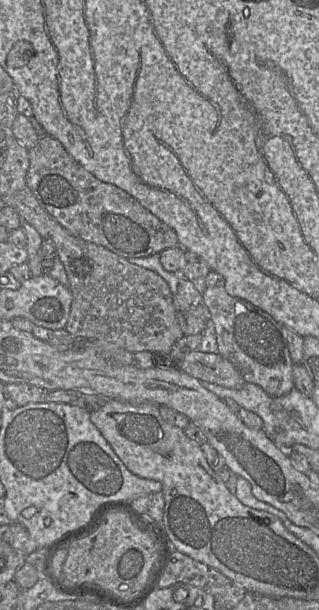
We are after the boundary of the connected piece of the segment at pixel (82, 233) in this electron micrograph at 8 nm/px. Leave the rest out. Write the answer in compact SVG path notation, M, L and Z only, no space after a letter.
M46 135L40 137L38 143L29 151L29 168L26 175L27 187L35 195L37 201L43 206L43 208L54 217L70 234L80 238L82 240L95 243L97 245L103 246L111 252L123 257L125 259L129 258L143 258L150 255L159 254L165 249L177 247L179 245L178 237L176 232L167 224L160 221L156 216L154 216L150 211L144 208L134 197L129 195L126 191L118 188L117 186L103 182L97 179L93 174L84 169L63 147L63 145L55 138Z

